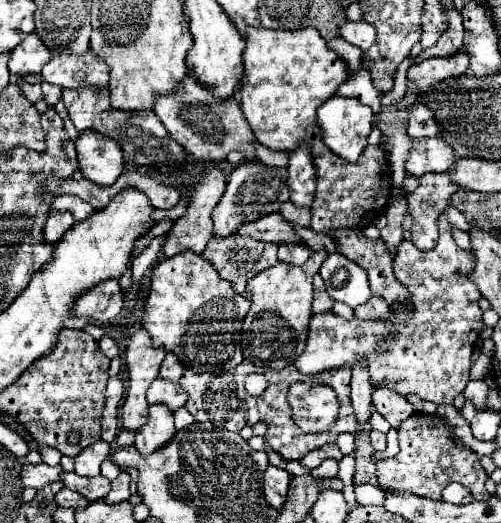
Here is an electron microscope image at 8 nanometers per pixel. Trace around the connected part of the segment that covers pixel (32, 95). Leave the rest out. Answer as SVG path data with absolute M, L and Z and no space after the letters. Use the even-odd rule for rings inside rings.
M19 84L21 86L21 90L23 90L23 96L31 102L31 104L37 104L39 100L43 100L43 92L41 92L41 86L39 84L35 84L35 86L31 86L31 84Z

